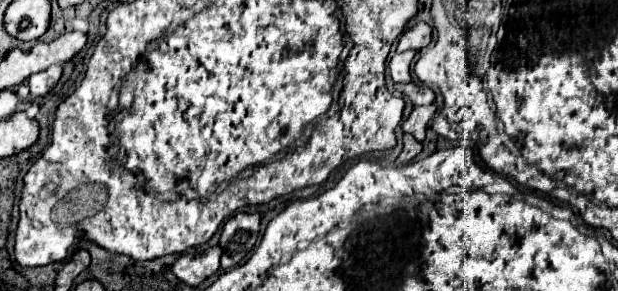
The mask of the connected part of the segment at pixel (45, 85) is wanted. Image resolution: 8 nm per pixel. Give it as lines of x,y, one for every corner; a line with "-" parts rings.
52,65
46,71
40,71
28,79
30,95
32,97
44,97
60,79
62,75
62,65

